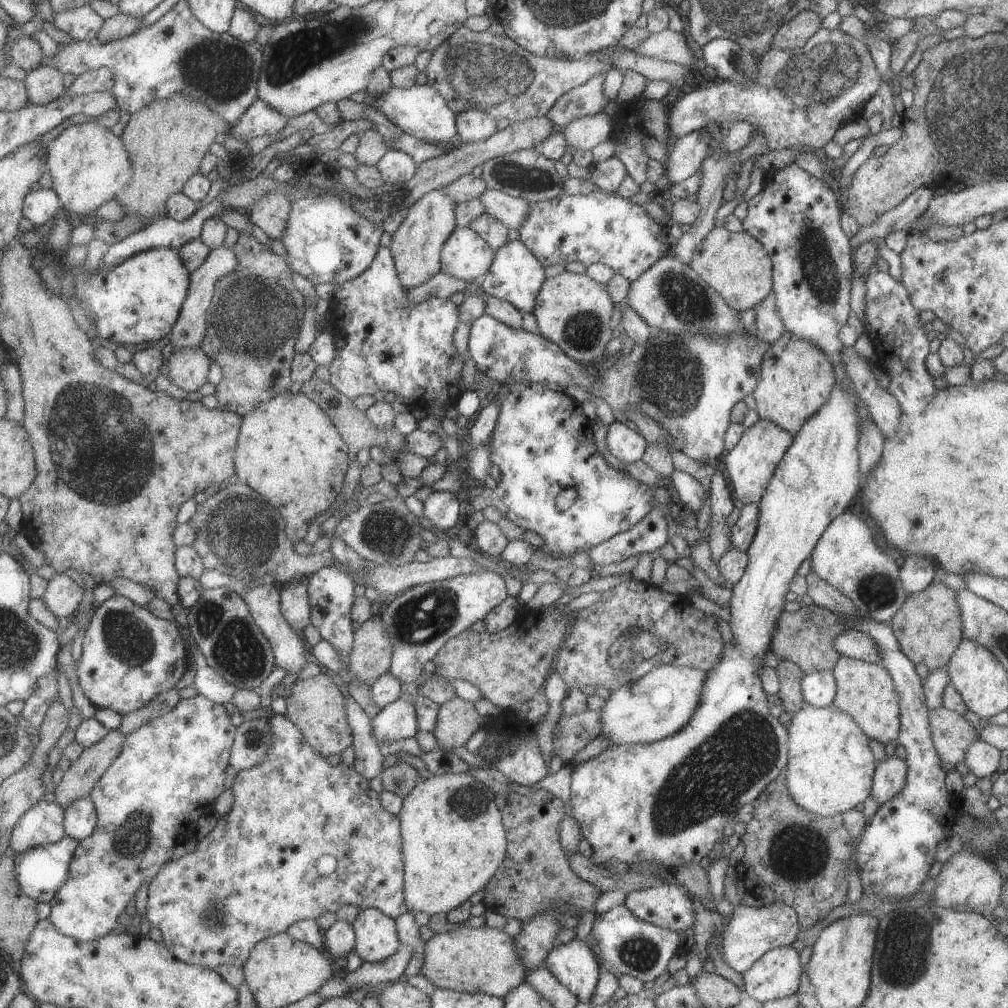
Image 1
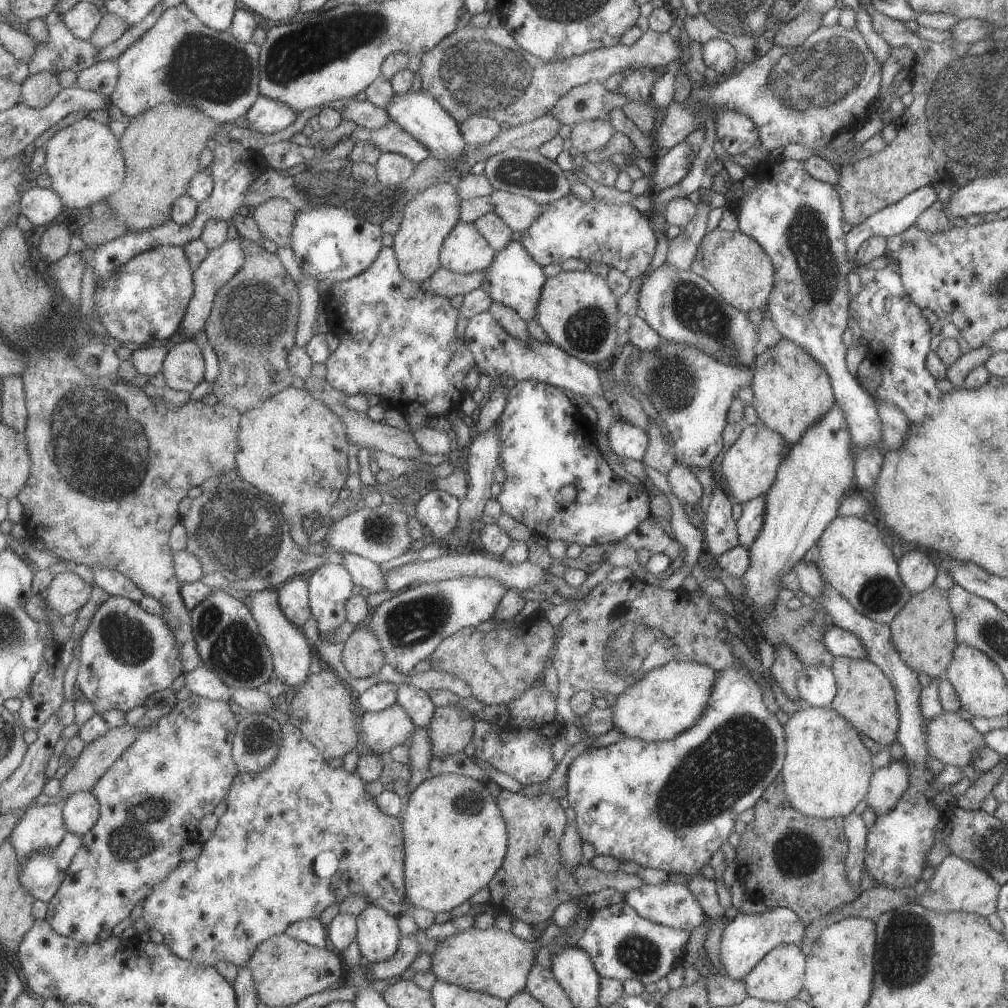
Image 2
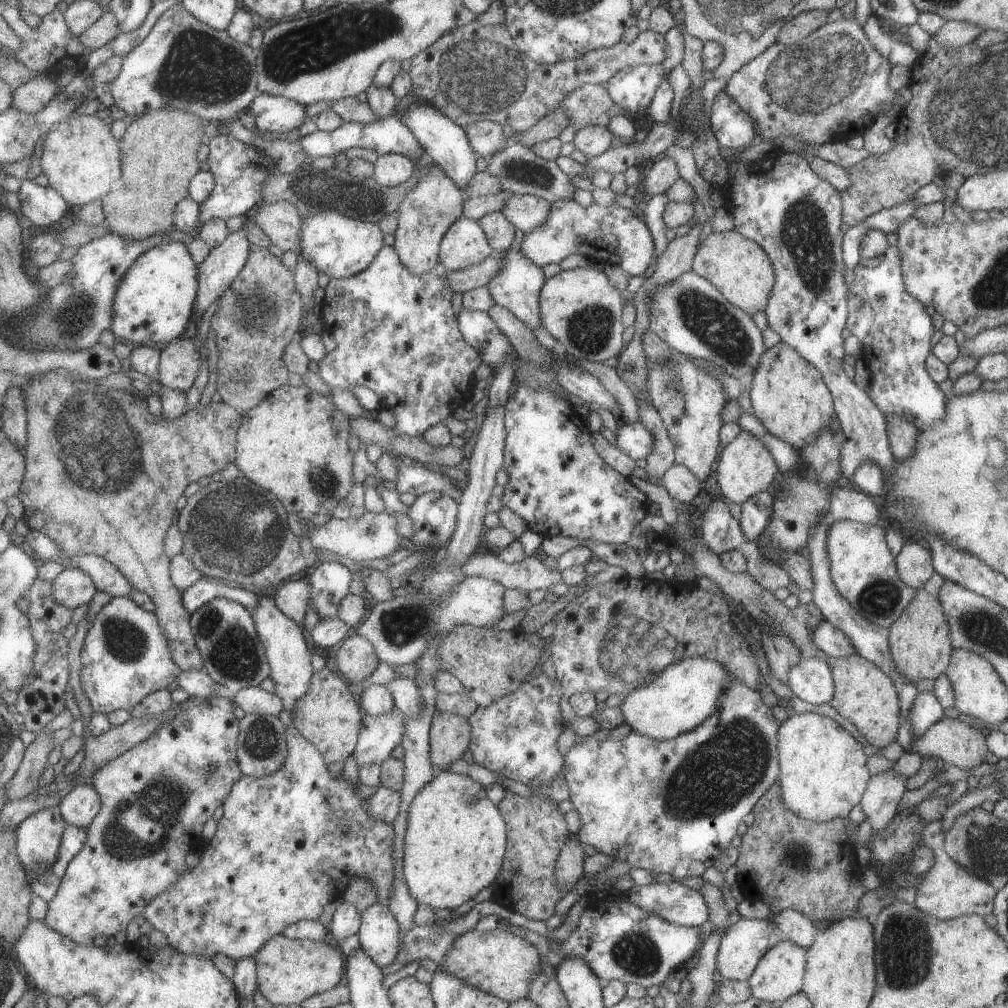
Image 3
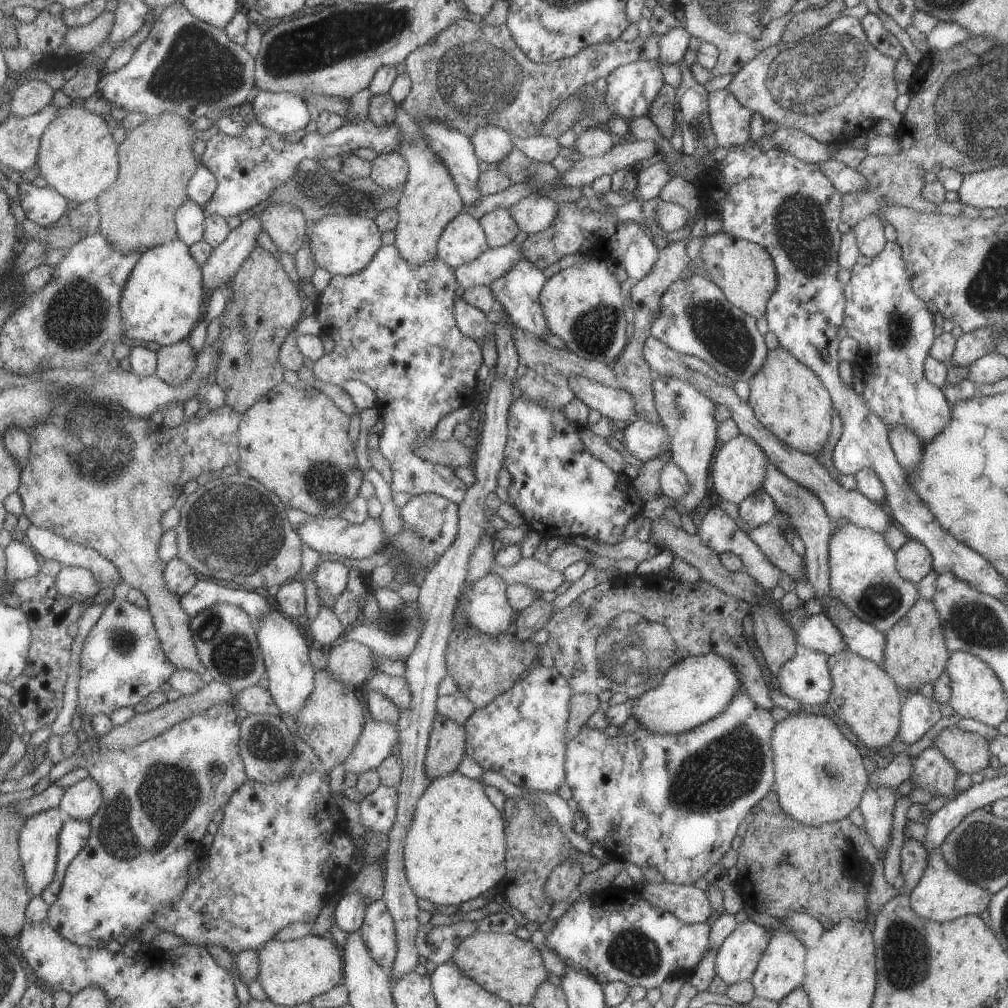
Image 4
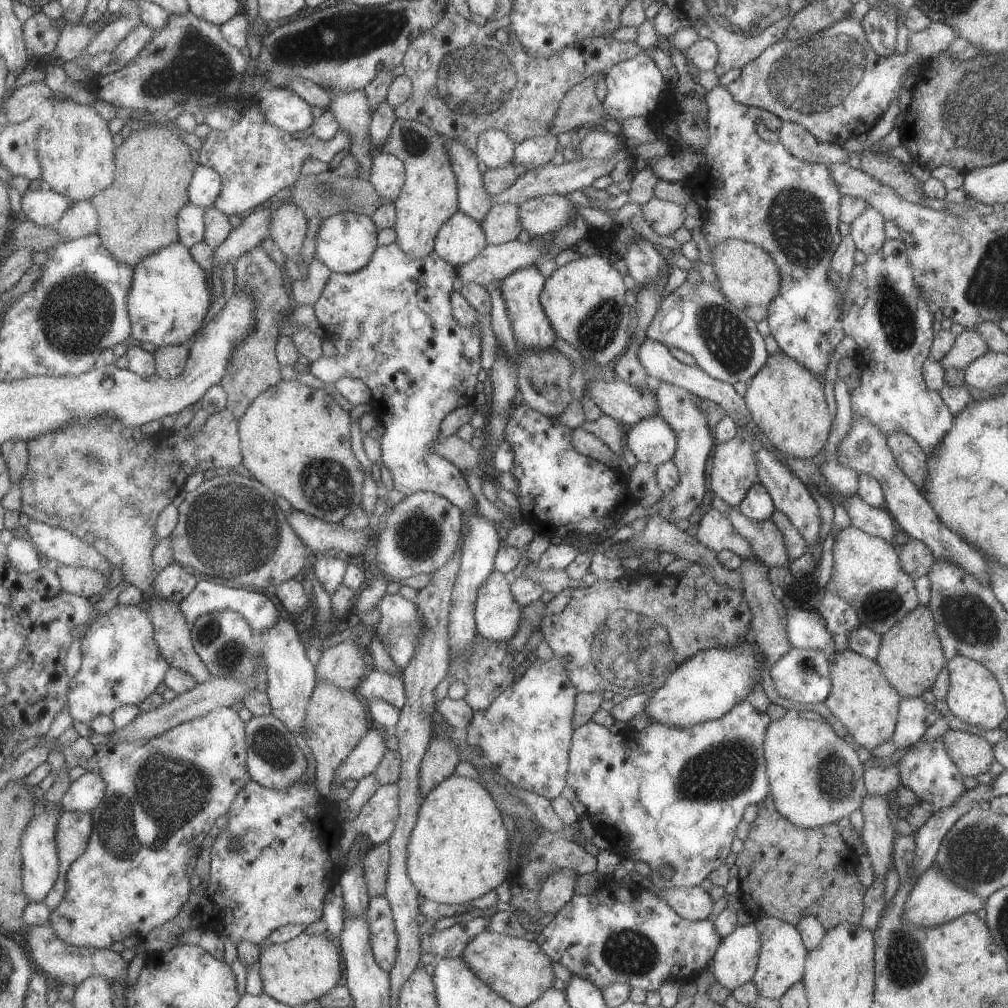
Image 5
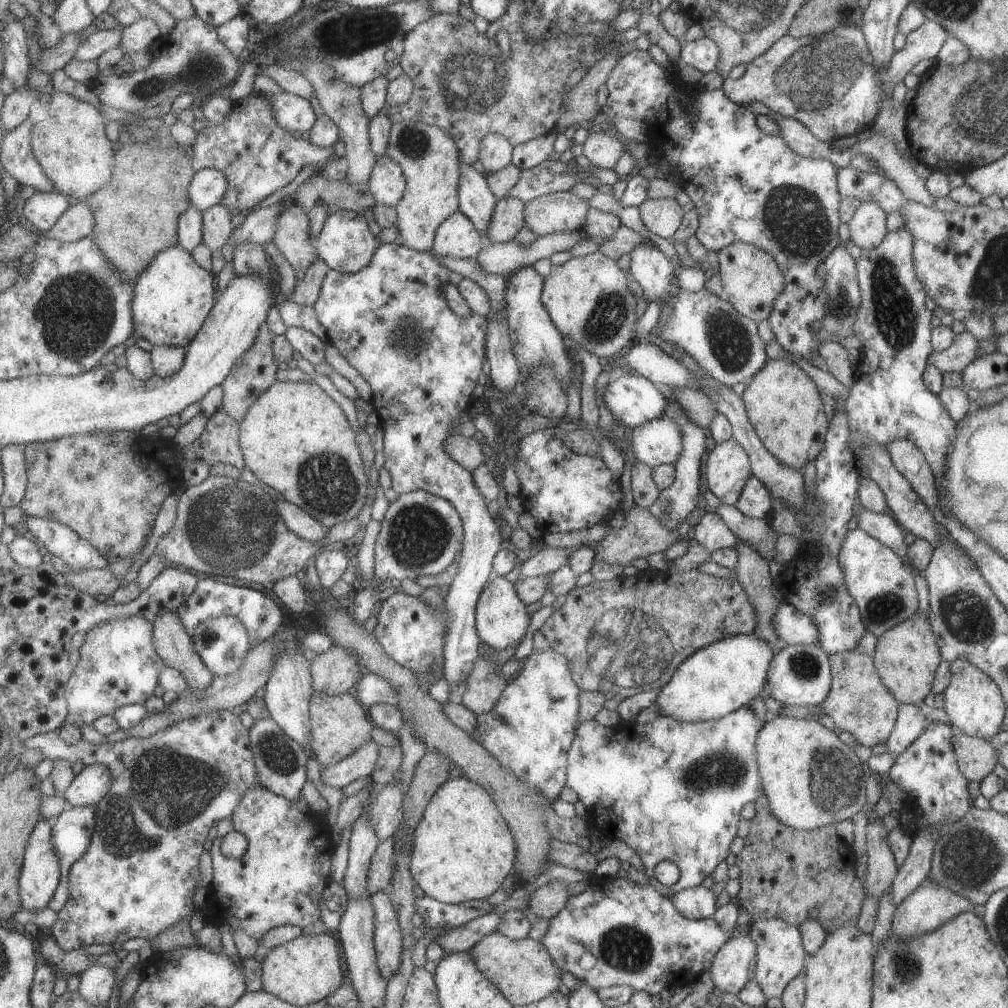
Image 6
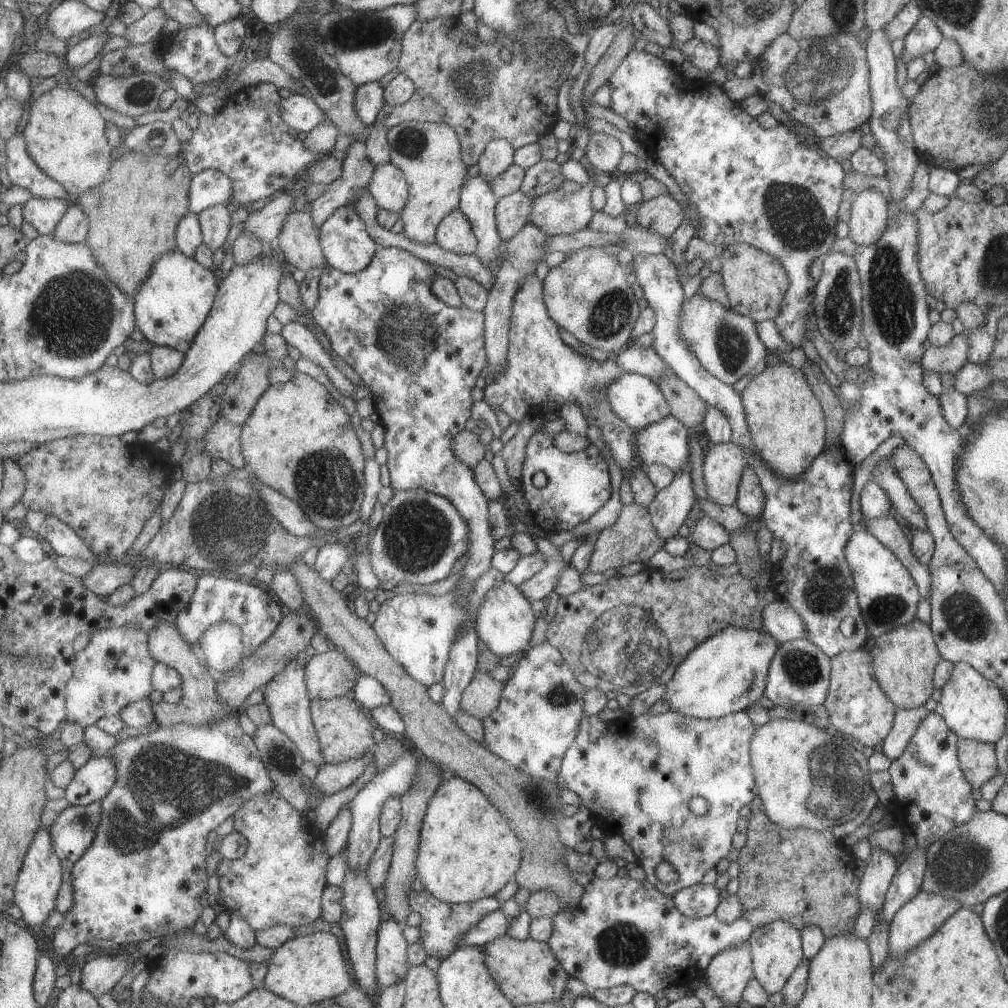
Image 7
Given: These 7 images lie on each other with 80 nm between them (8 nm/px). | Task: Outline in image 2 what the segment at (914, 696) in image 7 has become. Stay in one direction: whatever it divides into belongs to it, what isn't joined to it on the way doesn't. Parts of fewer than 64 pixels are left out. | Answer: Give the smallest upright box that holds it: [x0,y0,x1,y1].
[888,584,957,679]

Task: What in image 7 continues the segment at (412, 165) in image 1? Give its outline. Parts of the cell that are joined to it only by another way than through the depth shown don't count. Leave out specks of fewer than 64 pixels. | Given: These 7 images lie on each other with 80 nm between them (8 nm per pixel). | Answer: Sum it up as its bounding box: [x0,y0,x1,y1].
[367,163,407,214]

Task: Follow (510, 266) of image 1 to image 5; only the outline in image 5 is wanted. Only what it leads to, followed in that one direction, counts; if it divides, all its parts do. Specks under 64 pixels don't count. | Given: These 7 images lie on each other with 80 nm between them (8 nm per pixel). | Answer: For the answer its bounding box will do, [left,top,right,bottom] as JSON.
[496,264,557,356]

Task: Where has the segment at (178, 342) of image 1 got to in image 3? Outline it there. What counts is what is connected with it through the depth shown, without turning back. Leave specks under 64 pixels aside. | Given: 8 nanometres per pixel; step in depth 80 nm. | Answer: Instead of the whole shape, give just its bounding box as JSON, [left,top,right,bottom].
[193,228,250,328]

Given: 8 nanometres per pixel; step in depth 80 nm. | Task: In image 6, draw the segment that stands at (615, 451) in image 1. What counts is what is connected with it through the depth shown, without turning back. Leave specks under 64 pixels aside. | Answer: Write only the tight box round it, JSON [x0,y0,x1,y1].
[631,418,681,467]

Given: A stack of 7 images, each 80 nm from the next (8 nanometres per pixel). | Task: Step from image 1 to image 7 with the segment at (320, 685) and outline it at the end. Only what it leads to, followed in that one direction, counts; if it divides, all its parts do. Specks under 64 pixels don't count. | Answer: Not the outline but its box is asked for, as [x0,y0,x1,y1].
[310,695,375,763]

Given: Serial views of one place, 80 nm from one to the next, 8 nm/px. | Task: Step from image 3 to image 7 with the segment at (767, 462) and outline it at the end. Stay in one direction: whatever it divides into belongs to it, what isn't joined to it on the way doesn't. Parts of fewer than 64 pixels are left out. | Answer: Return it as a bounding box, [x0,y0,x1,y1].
[703,443,747,506]

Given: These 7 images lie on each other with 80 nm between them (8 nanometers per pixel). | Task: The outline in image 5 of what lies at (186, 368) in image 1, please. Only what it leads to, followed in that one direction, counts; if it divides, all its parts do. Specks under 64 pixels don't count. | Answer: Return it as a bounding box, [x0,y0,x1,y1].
[155,345,191,379]

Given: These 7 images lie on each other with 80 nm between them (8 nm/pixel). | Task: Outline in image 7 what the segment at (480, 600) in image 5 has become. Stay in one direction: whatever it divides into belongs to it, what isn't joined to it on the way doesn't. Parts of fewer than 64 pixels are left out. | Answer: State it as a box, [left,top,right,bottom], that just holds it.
[473,581,536,657]

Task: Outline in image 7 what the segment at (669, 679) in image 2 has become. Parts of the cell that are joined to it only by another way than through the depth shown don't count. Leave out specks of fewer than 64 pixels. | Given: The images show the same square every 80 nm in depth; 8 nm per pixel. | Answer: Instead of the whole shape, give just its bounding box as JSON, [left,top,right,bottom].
[662,626,779,719]

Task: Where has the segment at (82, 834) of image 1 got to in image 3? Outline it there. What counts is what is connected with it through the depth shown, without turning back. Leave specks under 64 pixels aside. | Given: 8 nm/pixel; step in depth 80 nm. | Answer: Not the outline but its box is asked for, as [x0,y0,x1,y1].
[60,783,102,829]

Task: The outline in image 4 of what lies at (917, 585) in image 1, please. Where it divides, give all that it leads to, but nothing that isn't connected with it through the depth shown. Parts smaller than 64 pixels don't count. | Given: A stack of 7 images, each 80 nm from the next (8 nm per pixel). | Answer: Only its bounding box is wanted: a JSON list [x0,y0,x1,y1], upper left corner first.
[894,539,932,585]

